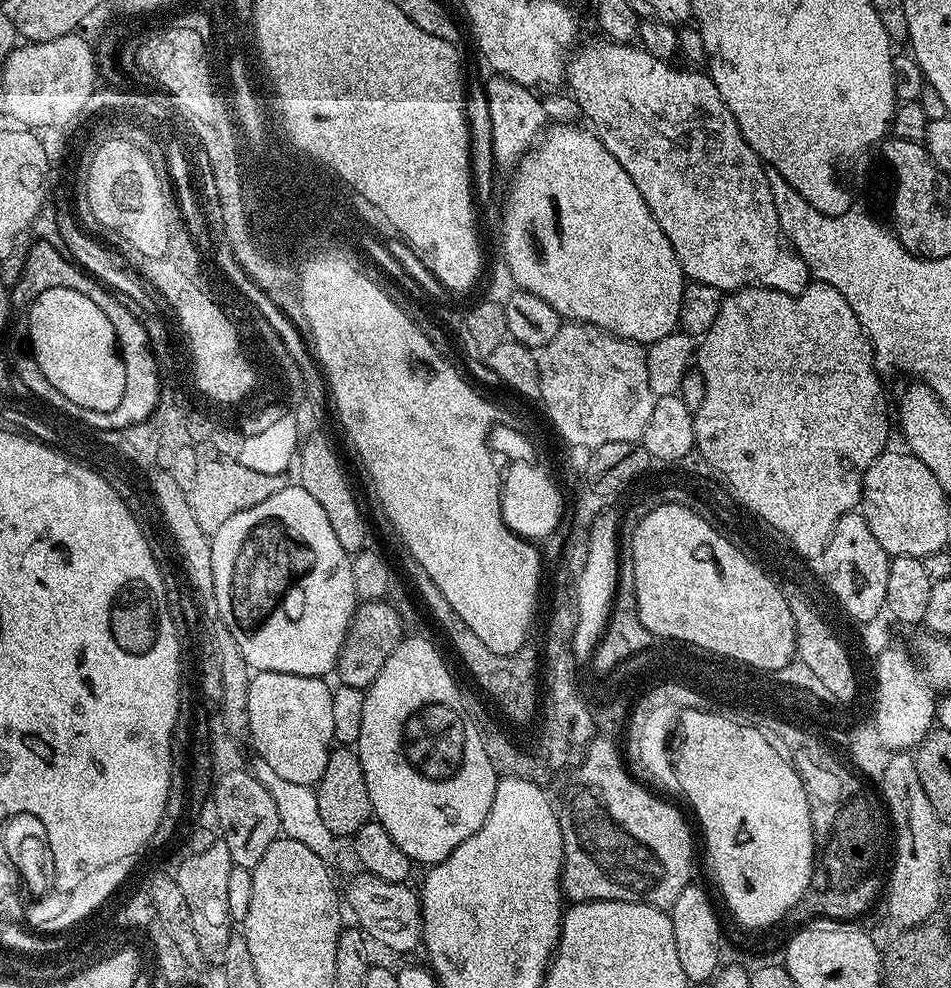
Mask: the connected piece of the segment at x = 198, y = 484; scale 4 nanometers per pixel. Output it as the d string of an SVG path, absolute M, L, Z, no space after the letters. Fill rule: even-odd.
M208 450L200 452L198 473L194 478L194 486L190 493L190 503L194 519L207 537L212 537L226 522L226 518L234 518L234 514L242 514L242 510L250 510L250 506L258 506L258 502L266 502L270 494L278 494L278 490L289 487L289 473L248 472L248 468L236 468L236 464L218 464L213 453Z

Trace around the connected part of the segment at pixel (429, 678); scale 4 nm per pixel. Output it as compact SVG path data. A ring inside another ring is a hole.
M405 635L364 693L362 734L354 751L362 762L372 815L394 838L398 850L417 865L440 864L486 822L496 793L497 774L486 758L481 729L468 721L460 688L444 656L424 636Z

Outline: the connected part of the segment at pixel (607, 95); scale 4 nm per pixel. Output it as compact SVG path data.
M599 39L593 44L582 45L583 43L581 43L579 45L580 53L573 60L571 57L567 61L566 85L568 84L569 90L572 91L577 106L584 111L585 118L589 120L587 123L594 129L596 137L604 143L606 150L610 150L610 154L614 154L614 158L618 158L618 162L622 162L622 170L626 170L626 174L630 174L630 178L634 178L634 186L638 186L638 194L642 194L642 198L646 198L646 206L650 206L650 210L654 214L658 226L662 226L666 238L670 238L670 246L674 246L674 254L682 266L685 277L697 284L714 286L724 294L734 292L737 288L753 286L773 288L791 296L802 294L802 290L806 290L810 283L810 273L804 259L789 247L781 233L778 210L774 210L772 187L770 182L766 182L766 165L760 159L760 155L746 142L746 138L742 138L742 130L738 126L734 114L730 114L730 106L726 106L726 102L722 102L722 94L718 94L718 86L714 86L711 76L703 71L700 71L701 73L679 72L678 69L671 68L673 65L669 61L654 58L654 54L650 54L635 43L617 44L615 40Z

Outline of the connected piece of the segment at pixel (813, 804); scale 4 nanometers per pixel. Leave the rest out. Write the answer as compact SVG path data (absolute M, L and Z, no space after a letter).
M867 787L850 796L840 796L836 800L826 800L806 792L810 806L812 823L812 841L816 843L816 858L812 881L806 894L792 907L790 920L796 926L804 926L815 916L821 916L824 922L852 922L860 916L881 895L886 884L886 873L890 868L890 820L882 807L881 801Z

